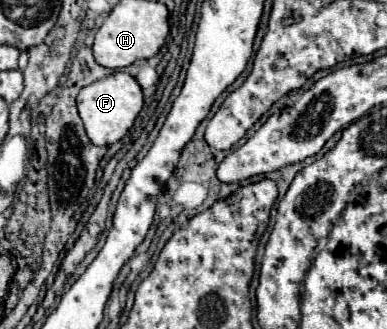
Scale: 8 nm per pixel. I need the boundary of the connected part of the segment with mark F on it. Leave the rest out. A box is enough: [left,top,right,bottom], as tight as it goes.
[77,71,143,145]

